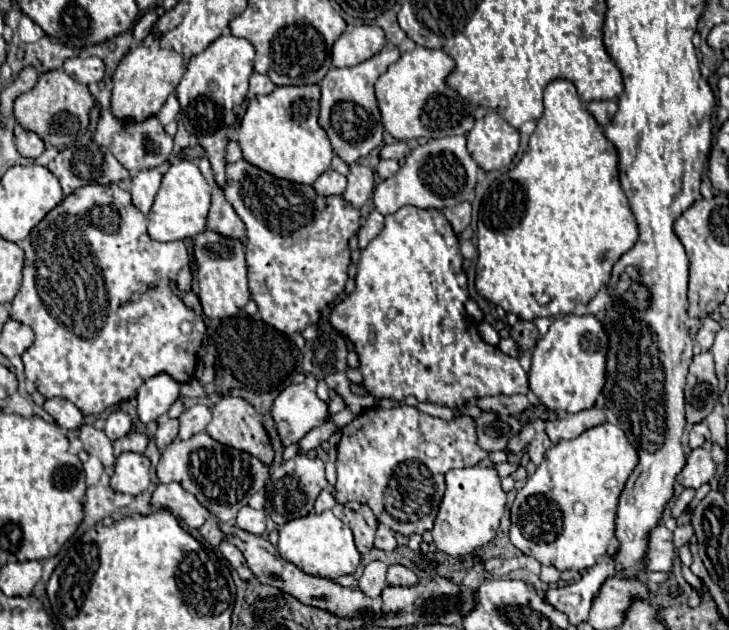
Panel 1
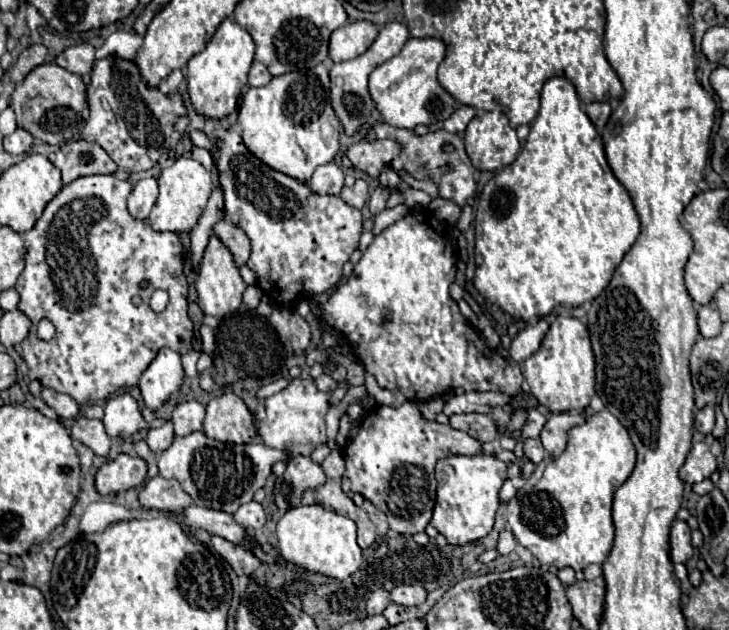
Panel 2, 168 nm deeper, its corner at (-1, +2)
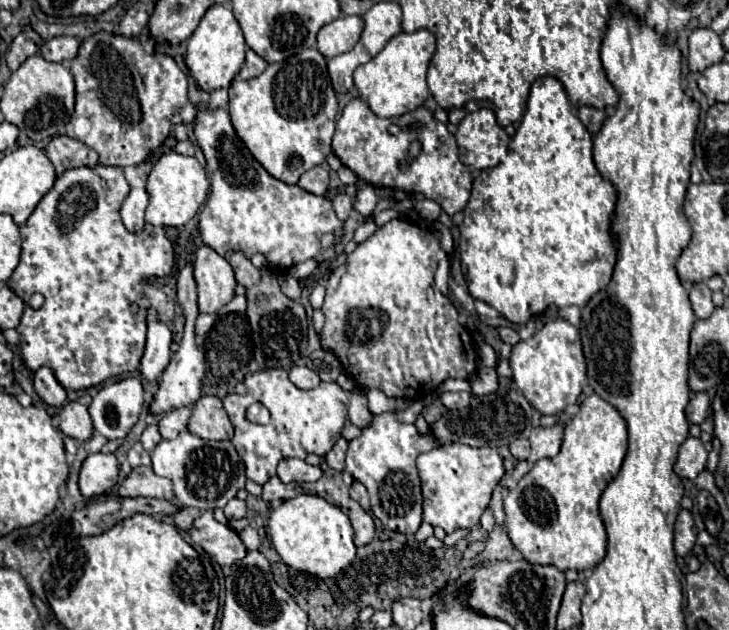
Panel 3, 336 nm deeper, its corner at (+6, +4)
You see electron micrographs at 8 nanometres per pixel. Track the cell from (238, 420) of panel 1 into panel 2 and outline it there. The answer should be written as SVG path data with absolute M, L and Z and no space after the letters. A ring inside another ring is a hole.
M234 392L212 398L206 406L204 434L220 442L252 444L258 440L254 418L240 396Z

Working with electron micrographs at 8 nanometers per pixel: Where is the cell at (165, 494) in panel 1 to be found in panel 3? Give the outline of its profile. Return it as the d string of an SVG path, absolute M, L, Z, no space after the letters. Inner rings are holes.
M137 466L131 474L117 486L119 496L145 496L145 498L159 498L159 500L173 500L173 484L169 478L157 476L147 466Z

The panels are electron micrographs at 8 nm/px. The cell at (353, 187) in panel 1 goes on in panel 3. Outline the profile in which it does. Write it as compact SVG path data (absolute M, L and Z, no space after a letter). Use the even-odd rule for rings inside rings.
M337 194L337 196L333 198L333 206L335 206L337 218L339 218L339 220L347 220L347 218L349 218L349 212L353 210L353 198L347 196L347 194Z

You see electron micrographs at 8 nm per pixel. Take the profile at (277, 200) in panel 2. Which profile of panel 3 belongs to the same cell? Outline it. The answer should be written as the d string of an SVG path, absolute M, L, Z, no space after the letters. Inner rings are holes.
M195 104L195 138L199 148L205 154L207 160L207 174L211 178L211 190L207 194L205 206L199 214L199 238L203 244L213 248L217 254L225 256L227 252L247 252L247 256L261 252L271 268L289 268L293 264L299 264L307 258L315 258L317 262L335 258L335 250L321 250L321 236L325 232L333 232L339 240L343 234L343 222L337 220L333 212L331 200L325 196L315 196L311 192L305 192L299 186L285 184L277 178L273 178L247 150L247 146L241 142L241 138L235 134L231 126L229 112L225 108L209 110L203 104Z

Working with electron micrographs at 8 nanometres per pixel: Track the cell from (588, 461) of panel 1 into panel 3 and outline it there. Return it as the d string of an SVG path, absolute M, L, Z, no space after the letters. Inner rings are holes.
M597 394L587 396L581 402L579 414L575 414L563 430L561 452L553 458L543 458L517 482L513 490L507 492L505 506L505 526L513 546L531 564L551 564L559 570L591 570L605 558L607 534L603 520L599 516L599 498L605 486L619 472L627 452L627 428L623 416L609 402Z

